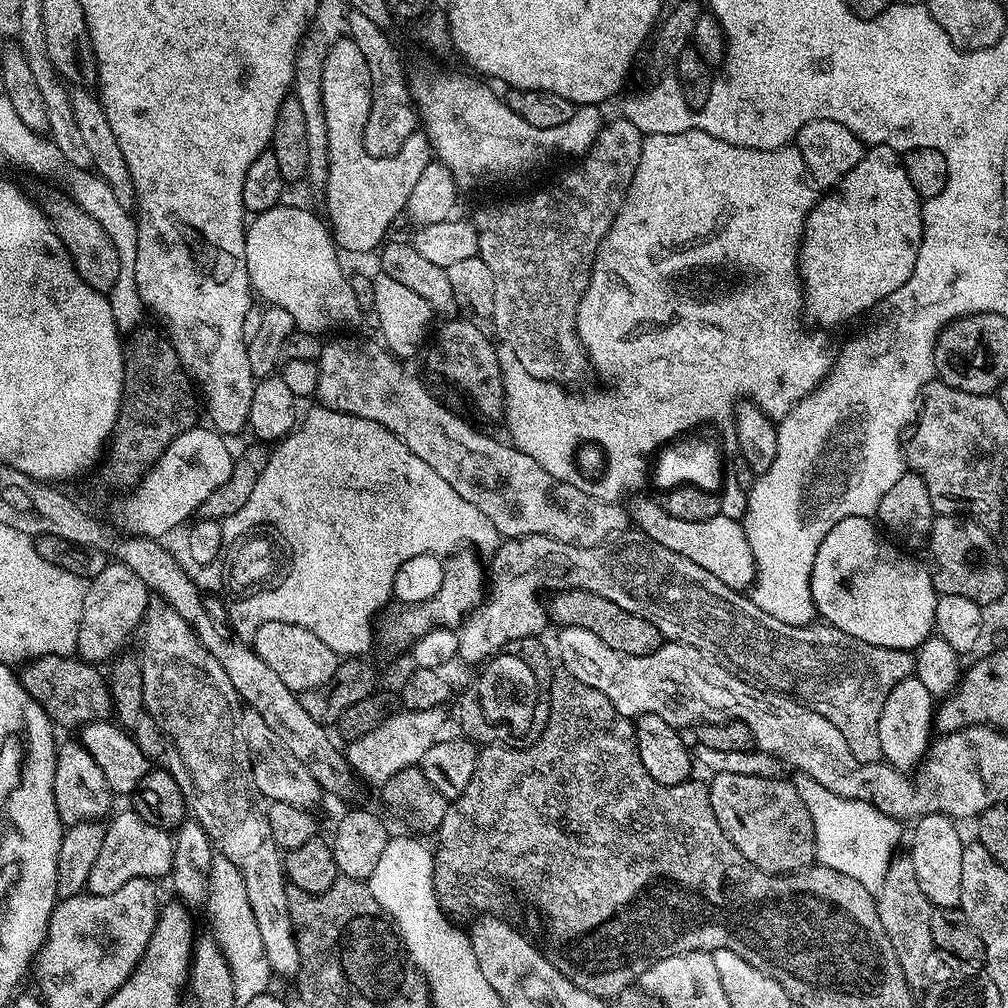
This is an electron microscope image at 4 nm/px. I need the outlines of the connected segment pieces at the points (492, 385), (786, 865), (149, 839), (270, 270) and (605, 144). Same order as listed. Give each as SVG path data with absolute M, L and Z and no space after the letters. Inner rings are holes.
M471 319L448 320L436 332L436 341L432 344L432 368L440 376L445 376L452 384L457 384L472 399L472 404L488 420L499 421L504 415L504 379L500 373L500 356L488 336Z
M715 773L708 784L710 806L714 810L714 818L722 826L722 830L730 838L736 849L756 868L773 874L799 872L807 868L817 859L814 824L810 818L810 810L802 802L795 783L791 779L777 778L767 780L764 776L750 774Z
M125 810L114 816L107 821L102 838L102 851L98 853L98 858L90 870L87 891L94 896L114 894L114 890L126 886L130 878L155 881L156 876L167 877L172 871L174 840L165 829L150 826L146 818L131 810Z
M276 205L268 211L257 213L253 220L247 225L245 229L244 241L246 242L246 266L249 284L252 285L253 291L260 297L260 295L266 300L271 307L277 307L286 310L296 322L297 329L301 332L314 333L316 335L325 334L334 328L348 328L344 330L352 330L352 328L359 324L360 320L364 318L364 313L361 307L358 306L358 302L354 299L354 290L350 289L350 284L346 272L343 272L340 260L338 258L339 251L335 245L335 241L331 237L331 231L327 228L327 225L320 219L312 214L311 209L300 209L296 207L288 207L284 205Z
M626 118L620 120L612 120L601 127L598 138L594 142L594 146L585 156L579 157L578 162L557 184L552 184L549 188L544 188L541 192L536 192L533 196L528 196L525 200L508 200L505 204L484 204L476 212L474 217L474 225L477 230L478 248L482 259L486 262L486 266L490 266L490 274L494 276L494 310L490 317L490 323L496 327L498 335L504 339L507 351L514 358L518 358L518 362L522 364L522 370L526 370L526 374L530 374L539 380L549 380L552 384L561 386L570 386L574 380L583 374L584 368L589 367L588 357L584 355L584 347L580 345L580 339L576 333L576 315L578 314L578 306L582 294L588 285L588 275L592 272L592 263L596 257L596 251L600 248L600 243L604 240L604 235L610 230L610 226L616 217L616 211L620 208L624 195L628 193L630 182L634 178L634 170L638 164L640 150L644 136L638 130L638 126L634 126L634 122L630 122Z

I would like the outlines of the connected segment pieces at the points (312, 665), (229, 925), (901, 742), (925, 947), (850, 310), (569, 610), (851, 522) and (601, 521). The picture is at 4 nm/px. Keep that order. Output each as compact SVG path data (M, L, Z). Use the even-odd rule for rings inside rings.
M266 622L256 628L250 644L262 662L266 662L266 666L270 666L270 670L282 678L282 683L297 694L330 682L338 663L336 652L330 650L330 646L326 646L318 634L310 634L310 630L297 624Z
M222 855L213 859L208 875L207 908L208 916L212 919L211 935L219 944L234 978L237 1005L243 1006L265 995L269 991L268 983L274 980L274 973L262 946L262 933L258 930L258 921L254 919L254 910L250 910L250 898L246 898L246 884L242 882L238 868Z
M915 678L898 682L898 686L890 690L878 718L881 757L894 768L915 769L925 759L933 736L934 697L930 694L930 690L926 690L926 686L922 686L922 682Z
M900 854L887 865L884 881L880 888L875 889L876 909L882 922L882 930L898 958L898 966L913 990L925 987L928 972L928 959L934 953L932 935L930 934L930 918L934 907L918 886L917 875L914 872L914 862L908 854Z
M888 144L869 147L858 166L840 179L838 187L817 199L804 222L804 238L800 242L803 311L807 319L809 316L816 323L813 325L840 324L862 315L867 308L875 309L910 278L924 233L921 207L920 195L910 186L910 178L906 178L901 153Z
M570 588L557 591L553 596L556 597L552 601L547 601L546 612L551 623L553 620L560 628L582 626L582 630L590 630L590 634L598 634L598 638L606 646L624 652L628 656L645 656L661 646L660 631L650 622L646 622L646 618L638 618L638 614L630 614L622 610L622 606L614 606L614 602L598 594Z
M866 516L842 518L842 522L838 522L826 538L822 538L822 546L818 546L818 554L814 558L810 582L816 616L823 623L831 624L870 646L915 650L925 638L933 635L936 623L938 593L932 584L931 571L925 565L923 568L918 561L911 560L906 553L899 552L895 548L897 545L872 523Z
M348 334L345 340L332 340L323 345L320 349L320 359L318 361L318 384L314 393L315 399L323 407L334 410L335 412L345 412L351 416L357 416L358 418L366 418L370 422L378 422L382 426L386 426L386 430L390 430L390 434L394 434L403 442L406 447L410 449L414 454L418 454L418 458L422 458L422 462L426 462L426 466L430 466L430 470L434 470L434 474L438 474L438 478L444 479L450 487L454 489L454 494L457 500L465 500L470 502L470 506L474 506L482 514L486 514L489 525L493 529L496 528L501 532L501 537L511 538L514 536L529 536L530 534L542 534L543 536L549 536L554 538L558 542L566 542L567 544L580 545L583 548L592 548L594 545L600 545L612 537L621 535L630 524L629 511L622 504L618 502L612 503L607 500L600 500L594 498L587 491L578 490L574 486L570 486L566 482L562 482L558 478L554 478L550 474L546 474L546 470L542 470L542 466L538 466L538 462L534 462L534 458L530 458L530 454L522 454L522 450L512 447L511 443L504 442L499 444L492 436L487 436L484 432L479 432L476 428L471 428L464 420L459 420L454 413L450 412L446 405L439 404L434 397L428 393L428 388L419 380L416 376L411 376L406 369L403 368L403 363L398 362L397 357L393 356L388 351L387 347L379 339L376 340L359 340L358 337L352 336L356 334Z

